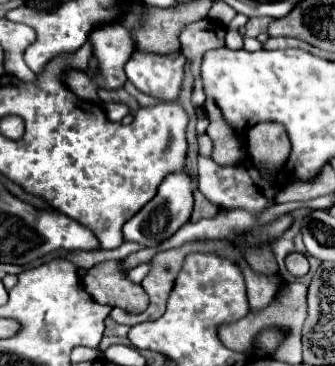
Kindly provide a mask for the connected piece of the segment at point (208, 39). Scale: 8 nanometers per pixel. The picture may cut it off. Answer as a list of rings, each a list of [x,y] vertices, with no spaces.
[[[200,20],[192,22],[188,26],[188,36],[180,36],[180,52],[182,56],[190,62],[190,70],[194,76],[194,90],[192,90],[192,104],[198,106],[198,122],[196,122],[196,132],[202,134],[206,132],[208,118],[202,110],[202,104],[206,100],[202,92],[202,82],[200,82],[200,58],[206,50],[212,48],[222,48],[224,46],[224,28],[218,26],[212,20]]]

